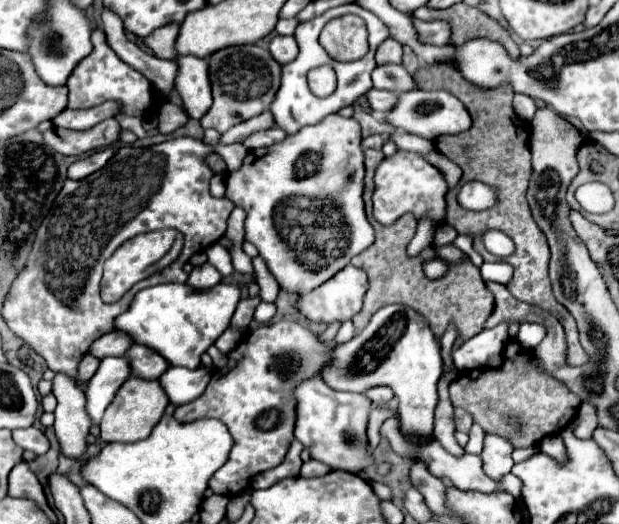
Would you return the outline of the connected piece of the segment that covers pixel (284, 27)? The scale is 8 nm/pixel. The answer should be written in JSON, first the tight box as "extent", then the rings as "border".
{"extent":[276,18,300,36],"border":[[[292,18],[292,20],[280,20],[276,24],[276,32],[282,34],[282,36],[292,36],[298,24],[300,24],[300,20],[296,20],[296,18]]]}

